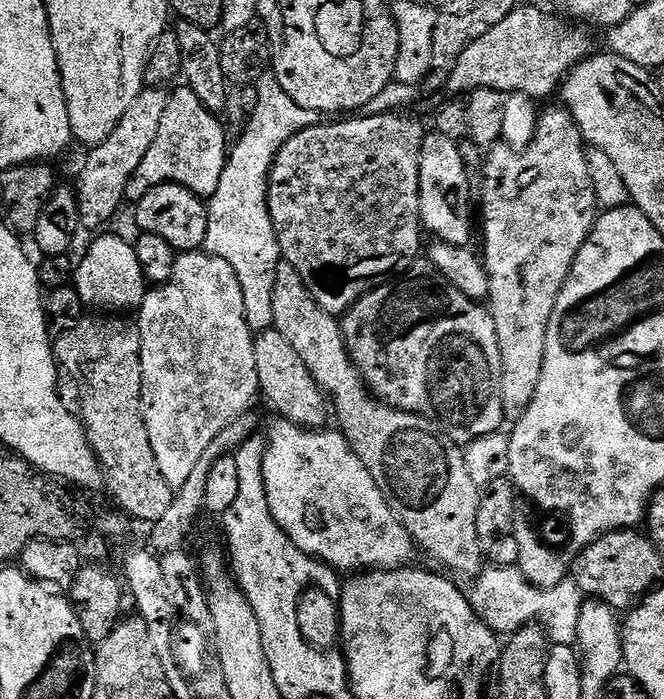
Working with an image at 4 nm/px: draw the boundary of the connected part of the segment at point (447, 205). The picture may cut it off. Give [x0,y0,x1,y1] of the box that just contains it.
[420,130,472,248]

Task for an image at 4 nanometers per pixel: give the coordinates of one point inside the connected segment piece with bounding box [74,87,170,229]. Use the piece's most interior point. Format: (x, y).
(107, 170)

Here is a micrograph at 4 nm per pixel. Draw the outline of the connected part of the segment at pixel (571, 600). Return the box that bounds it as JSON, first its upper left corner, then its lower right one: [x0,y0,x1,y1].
[468,565,584,645]

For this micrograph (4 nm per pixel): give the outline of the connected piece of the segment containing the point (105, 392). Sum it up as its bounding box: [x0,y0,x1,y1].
[54,314,174,522]

